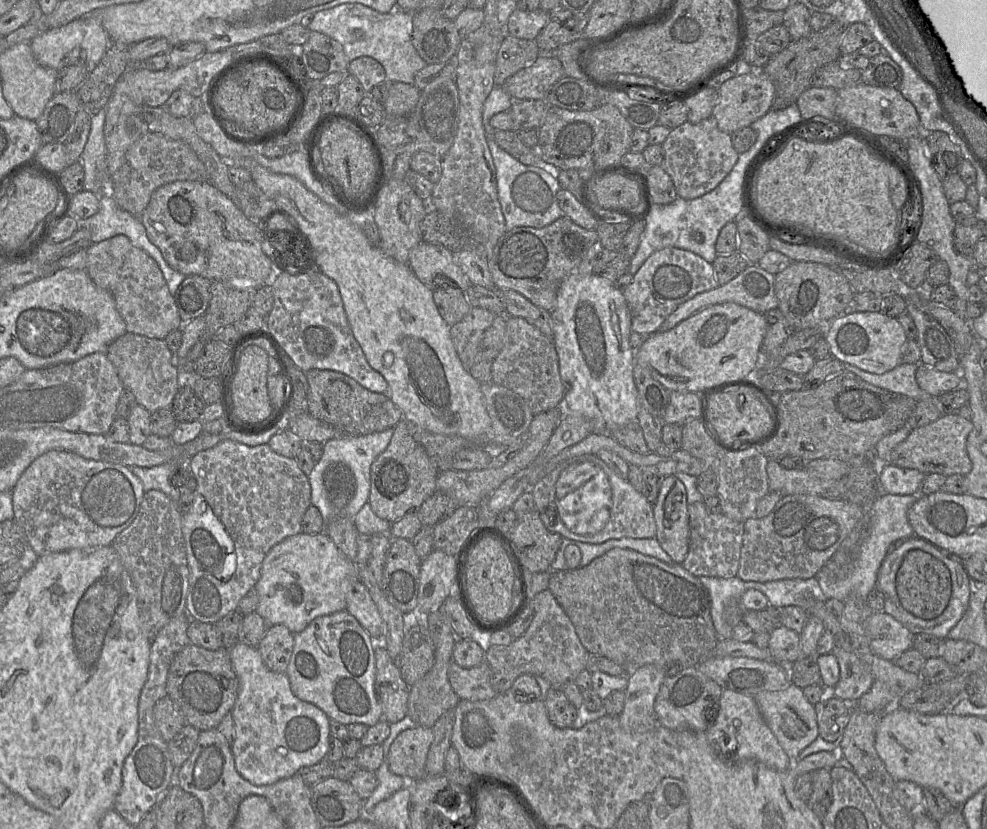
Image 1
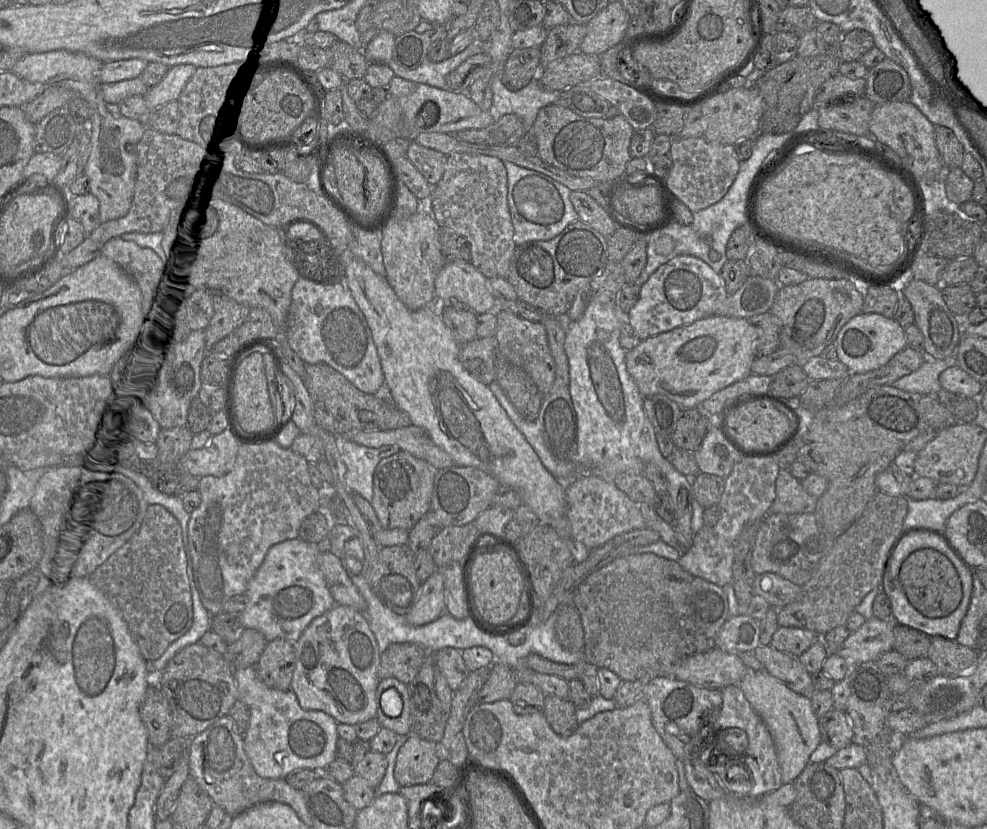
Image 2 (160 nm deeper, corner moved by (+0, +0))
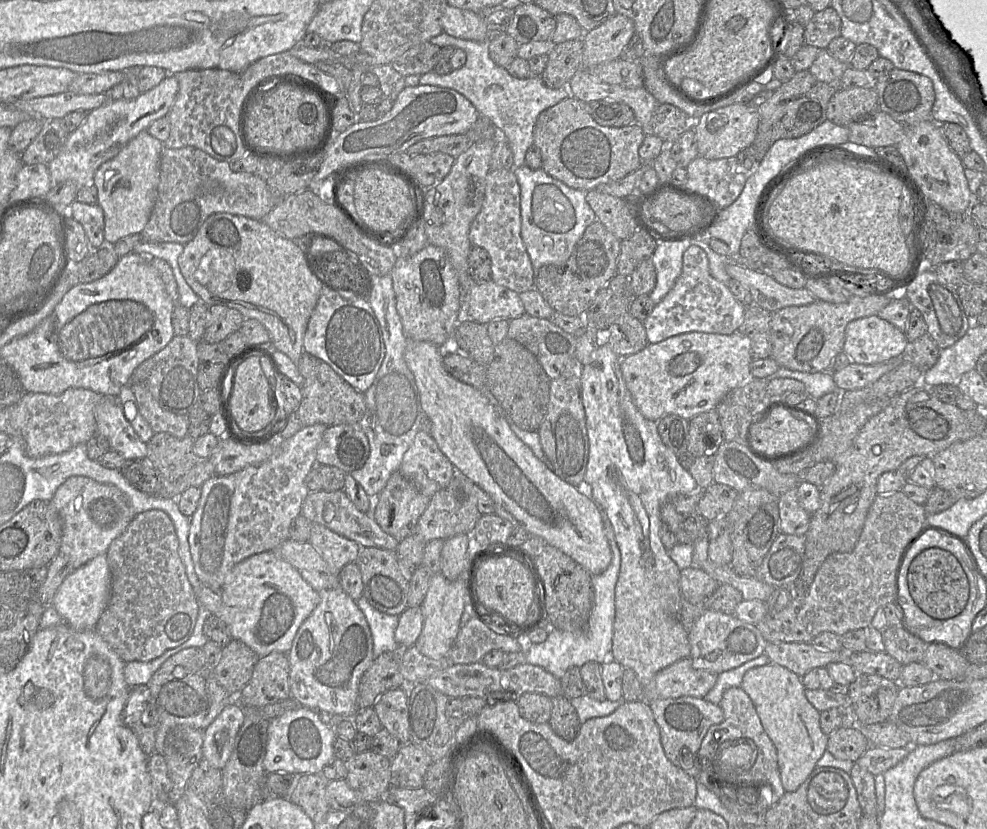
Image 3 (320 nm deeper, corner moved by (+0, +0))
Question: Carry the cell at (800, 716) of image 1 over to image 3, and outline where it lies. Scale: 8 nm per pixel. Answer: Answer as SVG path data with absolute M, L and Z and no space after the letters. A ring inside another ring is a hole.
M768 664L746 672L741 689L752 701L763 729L777 750L784 791L796 791L827 750L828 736L821 730L820 713L806 699L801 678L777 664Z

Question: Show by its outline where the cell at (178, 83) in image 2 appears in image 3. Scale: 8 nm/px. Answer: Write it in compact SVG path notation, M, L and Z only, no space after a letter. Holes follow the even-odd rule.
M167 74L167 76L157 86L145 93L141 93L135 99L109 99L102 106L88 112L83 123L74 132L69 134L66 144L60 153L47 164L51 178L51 187L54 184L65 181L74 182L78 187L94 184L94 175L100 165L112 159L124 145L136 137L141 131L147 130L153 121L169 114L175 102L178 90L179 83L175 75Z

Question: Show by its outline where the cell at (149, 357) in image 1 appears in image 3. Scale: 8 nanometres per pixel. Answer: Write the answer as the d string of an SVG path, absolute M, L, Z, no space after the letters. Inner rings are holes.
M129 383L137 406L155 433L169 433L177 438L188 434L188 415L177 415L164 410L142 384Z

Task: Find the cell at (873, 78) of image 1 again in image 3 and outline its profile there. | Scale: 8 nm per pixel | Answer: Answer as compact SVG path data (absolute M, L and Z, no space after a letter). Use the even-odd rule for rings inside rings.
M894 68L888 74L874 81L873 88L877 94L878 111L882 111L903 126L931 121L930 114L935 93L929 78L912 71Z

